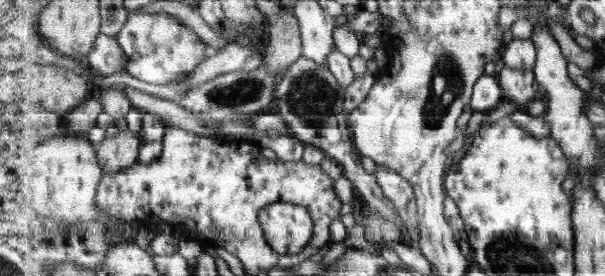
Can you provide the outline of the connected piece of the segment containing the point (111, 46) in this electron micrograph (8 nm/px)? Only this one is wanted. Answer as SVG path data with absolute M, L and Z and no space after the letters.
M99 35L90 52L87 63L99 73L109 76L111 73L127 69L127 55L116 41L116 37Z

